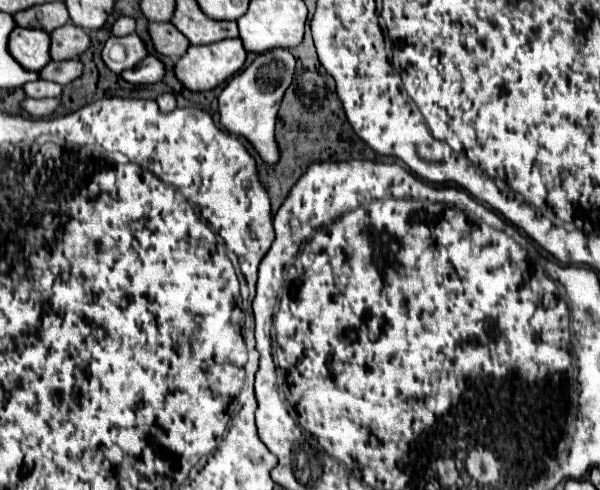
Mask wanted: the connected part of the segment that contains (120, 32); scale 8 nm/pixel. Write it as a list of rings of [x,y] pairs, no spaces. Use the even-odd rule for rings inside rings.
[[[119,16],[113,24],[111,24],[111,34],[113,36],[125,36],[135,32],[135,20],[129,16]]]

